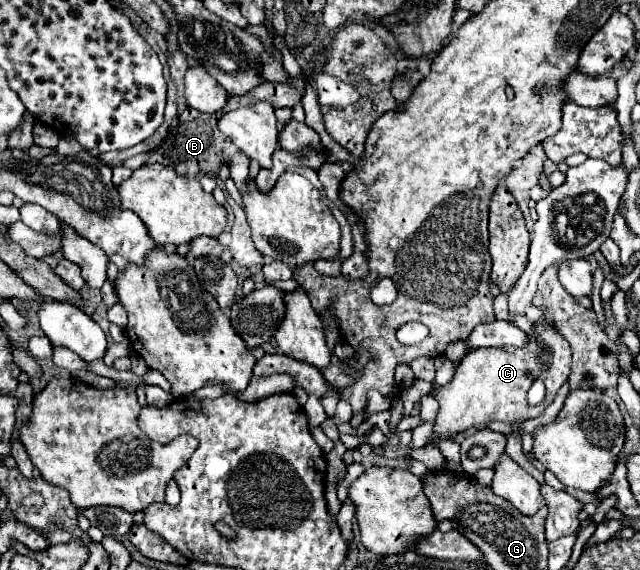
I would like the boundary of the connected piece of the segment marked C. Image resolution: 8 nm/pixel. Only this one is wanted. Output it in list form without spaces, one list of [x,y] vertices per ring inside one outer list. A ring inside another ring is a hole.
[[[535,322],[533,334],[529,336],[525,348],[499,346],[499,348],[477,348],[469,352],[461,360],[453,380],[441,388],[435,388],[439,414],[431,440],[441,442],[445,438],[453,438],[459,432],[467,432],[479,424],[487,424],[491,420],[517,424],[539,416],[553,402],[557,390],[567,382],[569,368],[571,368],[571,348],[567,340],[559,332],[553,332],[553,328],[545,328],[545,324],[541,322]],[[537,378],[545,382],[547,392],[541,404],[531,406],[527,402],[527,390]]]

